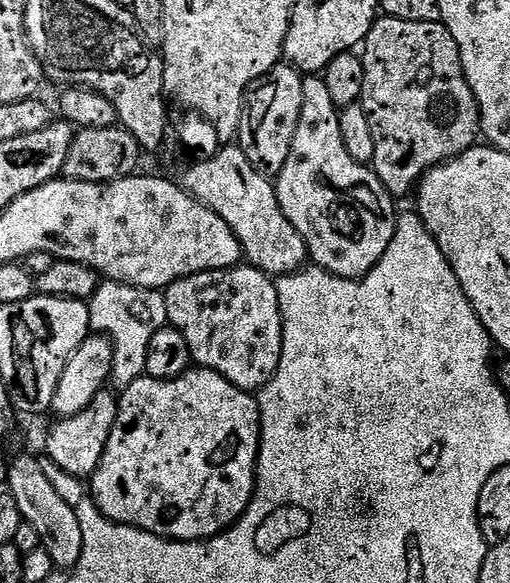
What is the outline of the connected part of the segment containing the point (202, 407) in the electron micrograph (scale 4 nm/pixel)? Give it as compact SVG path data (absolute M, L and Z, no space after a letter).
M192 366L173 380L156 380L153 376L143 375L123 389L118 403L120 409L114 422L114 430L110 434L110 442L106 442L102 462L90 477L90 492L102 515L116 524L129 524L131 528L140 528L144 532L162 536L165 540L208 540L232 527L236 519L248 508L252 495L256 493L256 459L260 449L260 406L257 397L253 393L243 392L214 370Z

